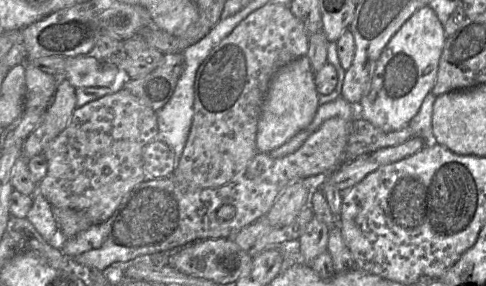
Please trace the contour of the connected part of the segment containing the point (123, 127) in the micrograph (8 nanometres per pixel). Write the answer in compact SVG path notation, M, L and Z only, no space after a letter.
M125 89L87 103L80 108L76 108L67 127L52 142L50 142L42 152L47 160L47 173L40 184L37 186L36 194L42 195L49 202L52 212L55 208L69 209L84 216L90 222L90 226L100 225L106 222L114 214L116 209L121 204L123 198L128 193L130 193L136 186L145 181L142 169L142 153L148 144L156 141L157 134L157 114L151 108L141 103L137 97Z

